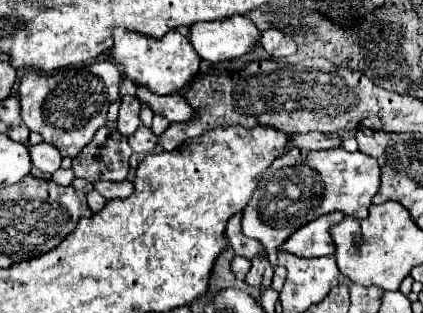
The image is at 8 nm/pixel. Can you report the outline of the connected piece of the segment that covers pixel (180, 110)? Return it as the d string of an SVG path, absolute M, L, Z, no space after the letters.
M137 87L137 97L139 97L141 101L149 103L151 109L153 109L157 115L167 117L171 123L191 119L191 117L189 117L189 115L191 115L191 105L189 105L185 99L181 99L179 95L177 95L177 97L159 97L159 95L149 93L147 89Z

